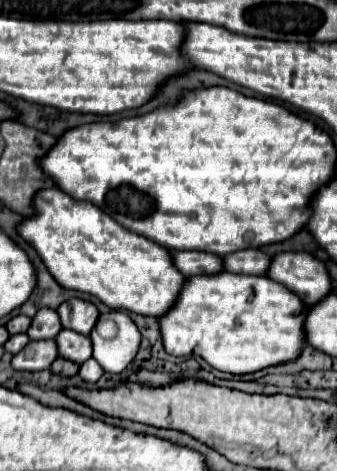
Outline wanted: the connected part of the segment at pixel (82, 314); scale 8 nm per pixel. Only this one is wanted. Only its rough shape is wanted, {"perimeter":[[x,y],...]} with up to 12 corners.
{"perimeter":[[80,298],[58,308],[64,328],[90,334],[98,308]]}

